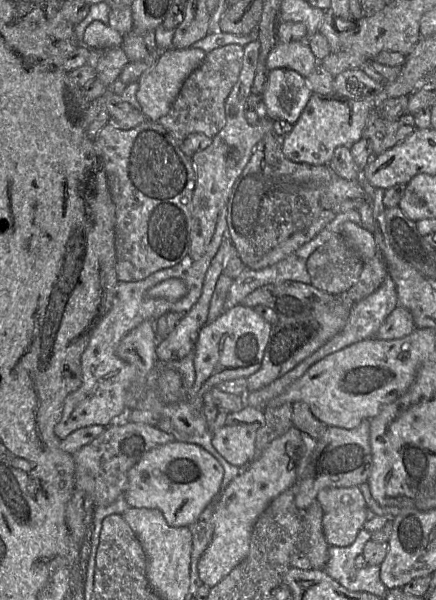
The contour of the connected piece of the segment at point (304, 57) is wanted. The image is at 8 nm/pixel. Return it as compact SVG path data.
M304 39L291 42L277 42L270 51L266 65L269 70L275 68L292 69L307 77L319 60L312 53L308 41Z

